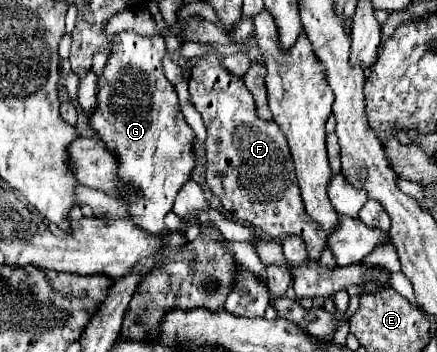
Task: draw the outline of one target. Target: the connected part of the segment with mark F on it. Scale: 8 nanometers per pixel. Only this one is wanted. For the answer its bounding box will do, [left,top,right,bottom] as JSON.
[188,52,326,260]

